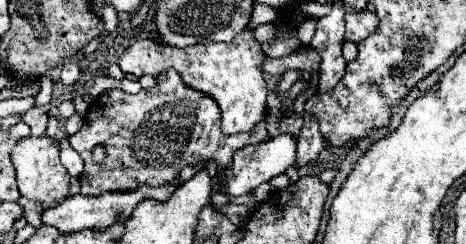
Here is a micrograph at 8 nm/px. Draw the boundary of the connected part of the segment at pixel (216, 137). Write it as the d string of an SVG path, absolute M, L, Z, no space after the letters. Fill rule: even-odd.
M175 70L157 76L157 84L137 94L123 90L109 90L97 96L85 118L83 128L69 136L71 146L81 154L85 168L81 172L81 194L99 196L105 192L133 190L141 184L165 186L179 176L185 166L197 162L217 162L221 168L229 168L233 154L247 146L269 140L265 120L251 134L225 136L219 130L221 112L211 96L187 88ZM101 144L105 148L105 160L95 162L93 150Z

